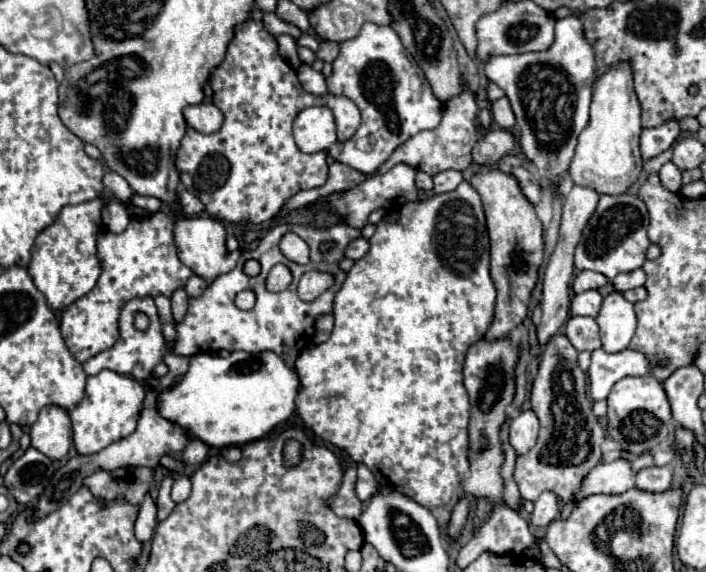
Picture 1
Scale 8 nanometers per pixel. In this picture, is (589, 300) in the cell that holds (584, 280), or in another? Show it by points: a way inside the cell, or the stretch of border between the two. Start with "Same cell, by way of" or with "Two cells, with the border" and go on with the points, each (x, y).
Two cells, with the border (572, 294), (583, 293), (584, 291), (589, 290), (598, 290)

